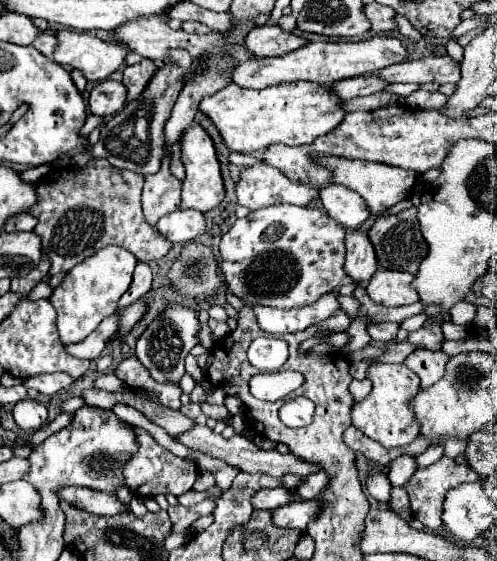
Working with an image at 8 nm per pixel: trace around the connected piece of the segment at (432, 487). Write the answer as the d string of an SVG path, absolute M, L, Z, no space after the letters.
M442 456L438 462L430 464L428 468L420 468L416 470L416 474L404 484L404 490L408 492L410 496L410 508L412 508L412 514L414 518L418 518L428 530L436 530L440 528L442 520L442 504L444 504L444 498L446 498L446 492L462 482L472 482L472 480L480 480L480 476L470 470L470 466L458 466L452 458L448 456Z

